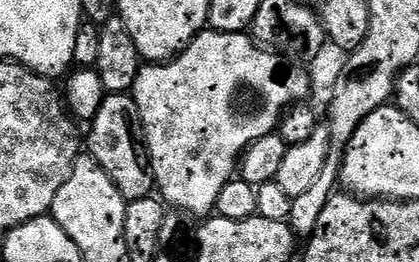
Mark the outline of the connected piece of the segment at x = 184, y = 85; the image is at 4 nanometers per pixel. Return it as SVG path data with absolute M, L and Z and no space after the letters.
M204 30L193 38L193 42L184 52L180 52L174 60L168 60L161 64L148 63L140 67L137 74L137 82L133 89L133 95L137 102L137 110L141 114L141 122L145 130L147 139L147 149L151 159L151 169L155 175L155 187L161 193L162 199L166 201L172 209L180 213L192 212L198 218L207 218L215 212L217 198L221 198L221 190L225 190L227 183L236 179L239 165L251 143L257 138L265 138L270 132L276 131L280 127L285 113L291 105L308 99L311 92L311 76L303 68L294 68L294 63L288 62L280 53L270 51L260 46L247 32L216 32L214 30Z

